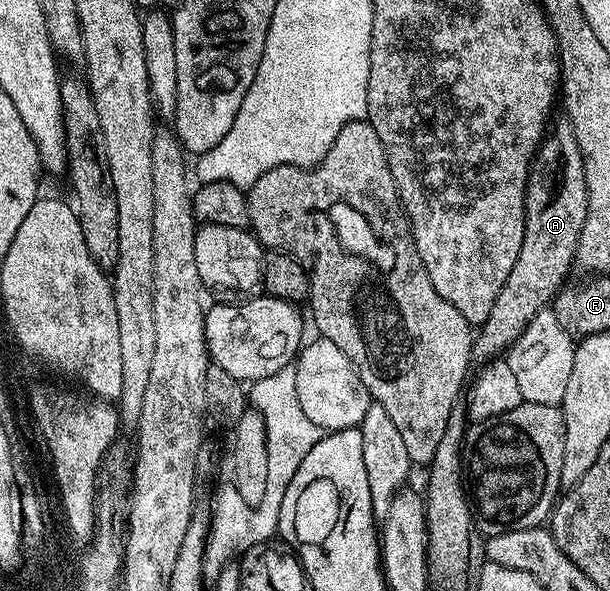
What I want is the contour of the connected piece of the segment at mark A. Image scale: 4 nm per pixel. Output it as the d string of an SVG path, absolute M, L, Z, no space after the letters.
M567 120L556 121L542 139L530 165L525 191L523 243L510 275L495 298L490 315L474 335L472 352L476 361L490 361L504 353L531 319L550 305L554 295L562 289L565 276L576 259L579 233L586 222L588 199L585 159L573 125Z

